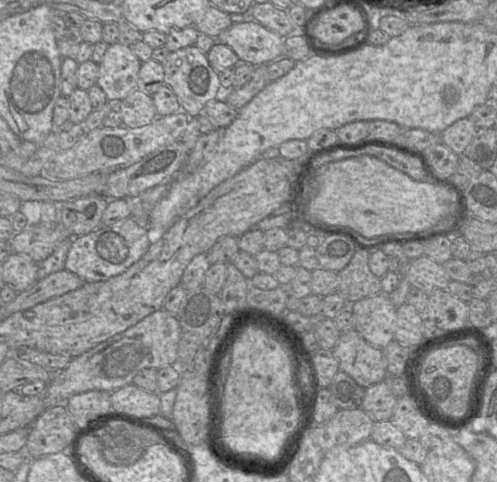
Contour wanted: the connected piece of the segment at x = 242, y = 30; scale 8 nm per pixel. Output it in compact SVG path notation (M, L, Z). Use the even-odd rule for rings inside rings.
M245 20L222 32L217 42L230 47L240 63L269 64L284 56L284 39L255 20Z

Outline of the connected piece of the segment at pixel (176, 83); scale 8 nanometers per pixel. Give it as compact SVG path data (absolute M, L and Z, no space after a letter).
M195 45L170 52L162 64L164 84L173 90L181 105L181 111L190 117L201 115L207 103L212 100L226 100L229 91L232 90L221 87L219 73L210 65L207 55Z

